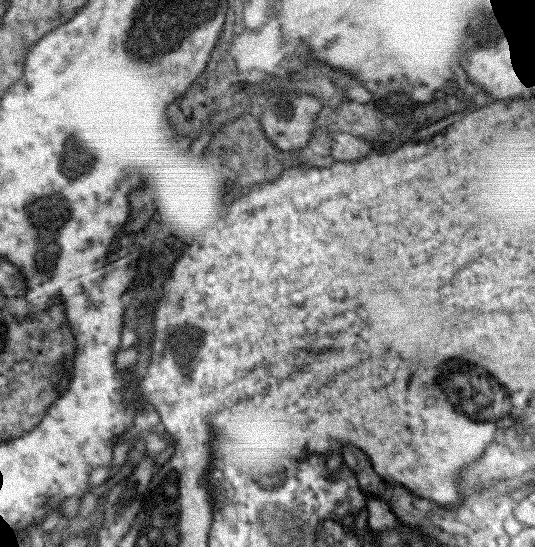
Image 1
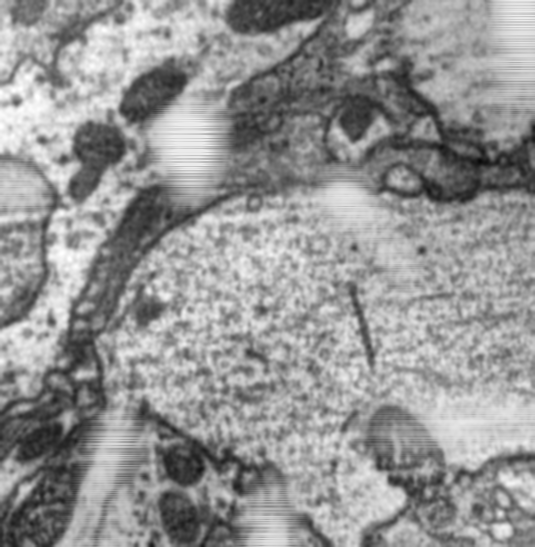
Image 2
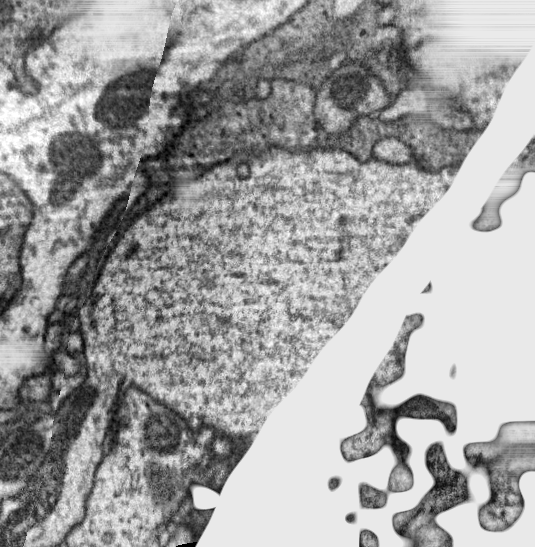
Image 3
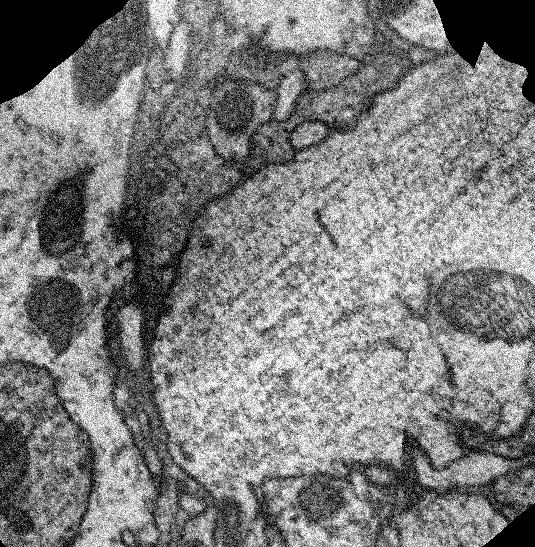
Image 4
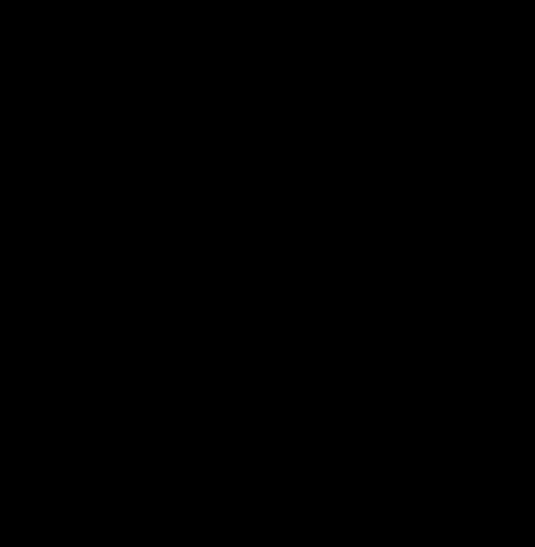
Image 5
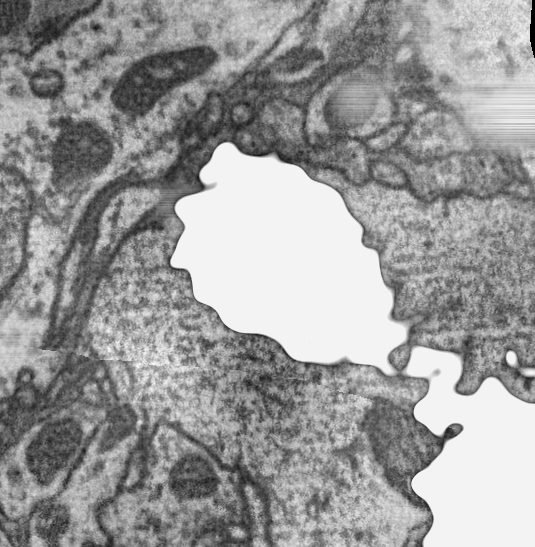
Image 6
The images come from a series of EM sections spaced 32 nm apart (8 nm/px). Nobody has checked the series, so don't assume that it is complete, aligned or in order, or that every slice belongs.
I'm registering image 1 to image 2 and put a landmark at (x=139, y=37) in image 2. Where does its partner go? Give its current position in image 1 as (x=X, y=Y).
(x=52, y=97)

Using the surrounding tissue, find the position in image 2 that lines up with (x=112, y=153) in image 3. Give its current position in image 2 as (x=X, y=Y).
(x=135, y=144)

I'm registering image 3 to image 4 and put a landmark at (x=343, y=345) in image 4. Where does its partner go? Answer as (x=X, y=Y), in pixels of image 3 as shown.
(x=277, y=330)

